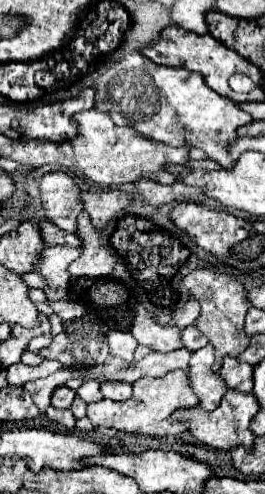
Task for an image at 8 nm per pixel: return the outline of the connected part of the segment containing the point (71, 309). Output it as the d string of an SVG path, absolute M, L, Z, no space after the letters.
M54 301L54 303L50 303L50 305L52 305L54 313L56 313L58 317L62 317L64 321L70 321L70 319L82 317L82 315L86 313L84 305L78 303L78 301Z

